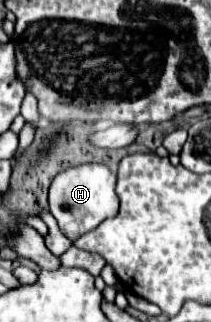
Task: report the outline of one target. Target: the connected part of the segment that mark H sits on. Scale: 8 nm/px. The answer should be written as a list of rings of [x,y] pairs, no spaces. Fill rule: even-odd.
[[[82,164],[60,172],[50,186],[50,212],[56,218],[62,234],[74,242],[84,236],[84,232],[96,230],[106,218],[116,216],[118,196],[114,186],[116,176],[104,164]]]

